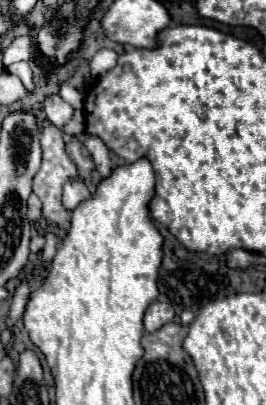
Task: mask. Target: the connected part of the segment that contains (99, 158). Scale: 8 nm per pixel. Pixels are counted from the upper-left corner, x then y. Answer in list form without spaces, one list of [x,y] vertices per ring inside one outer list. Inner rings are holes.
[[[82,133],[82,135],[78,135],[78,139],[80,139],[80,143],[90,151],[90,155],[92,155],[92,159],[94,159],[94,163],[96,163],[98,173],[100,173],[102,177],[106,177],[106,175],[112,171],[110,151],[108,151],[106,143],[104,143],[100,137],[90,135],[90,133]]]

